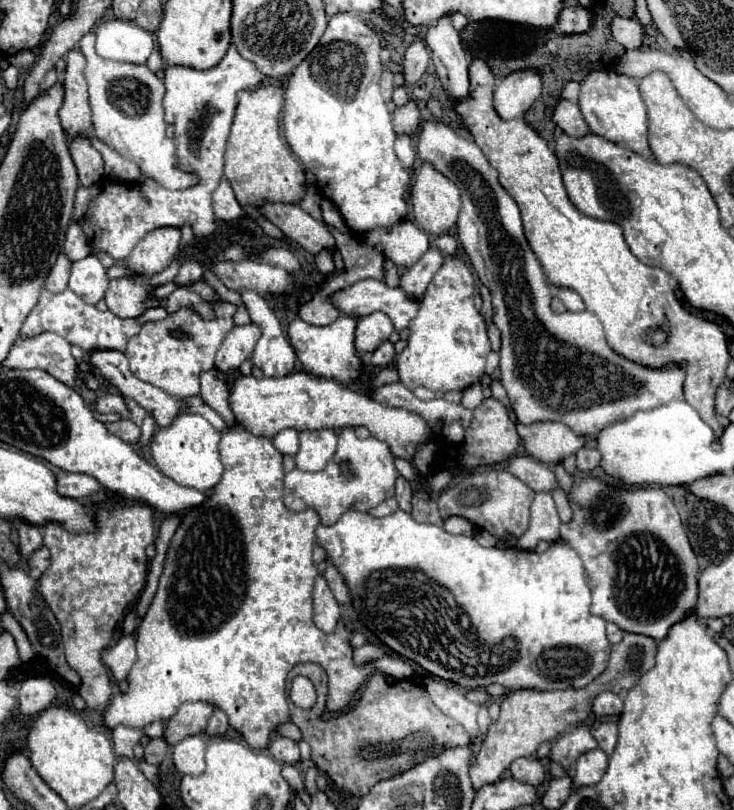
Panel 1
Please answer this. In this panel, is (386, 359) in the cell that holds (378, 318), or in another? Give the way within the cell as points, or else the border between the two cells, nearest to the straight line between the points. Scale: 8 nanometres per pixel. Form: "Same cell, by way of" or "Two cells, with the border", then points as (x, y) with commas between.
Two cells, with the border (368, 356), (372, 354), (372, 352), (375, 351), (375, 349), (377, 349), (377, 347), (379, 347), (381, 343), (383, 343), (383, 341), (389, 340)

